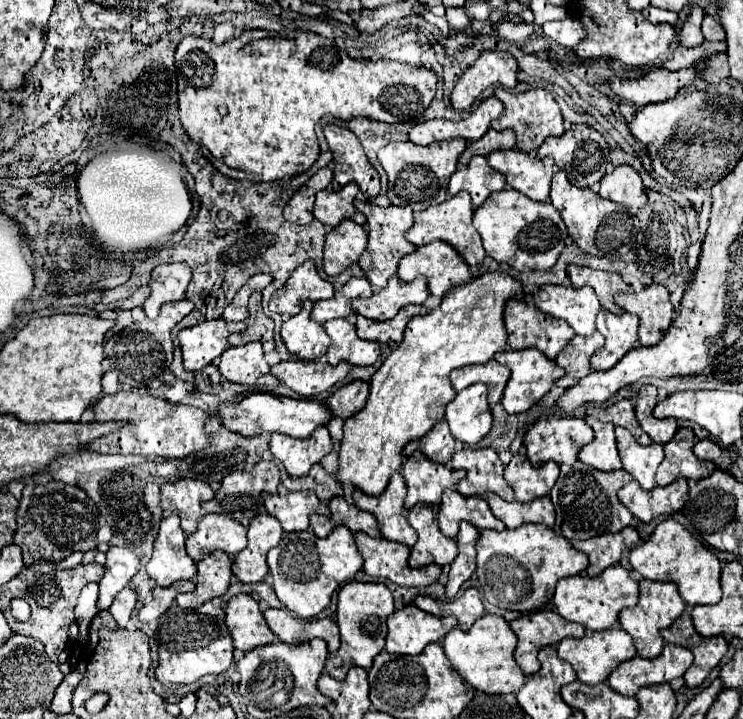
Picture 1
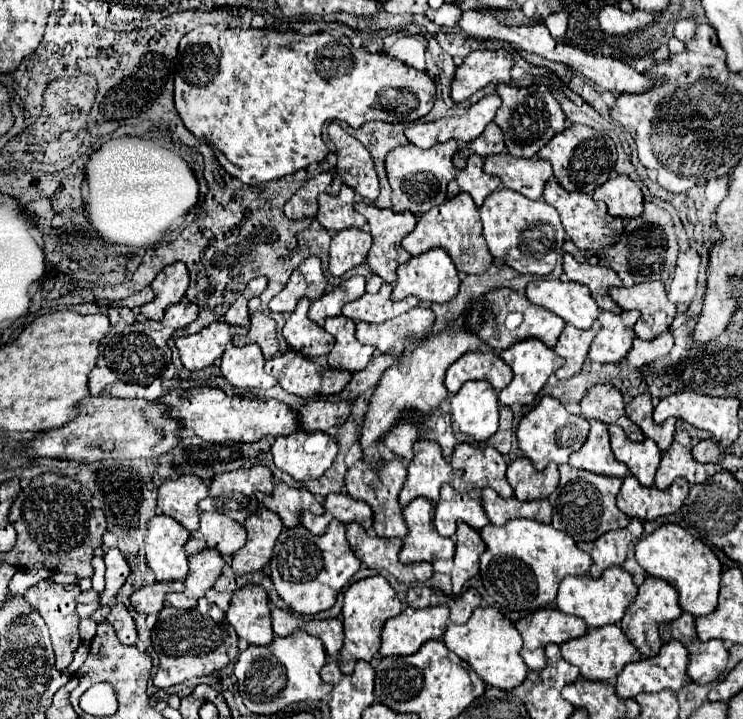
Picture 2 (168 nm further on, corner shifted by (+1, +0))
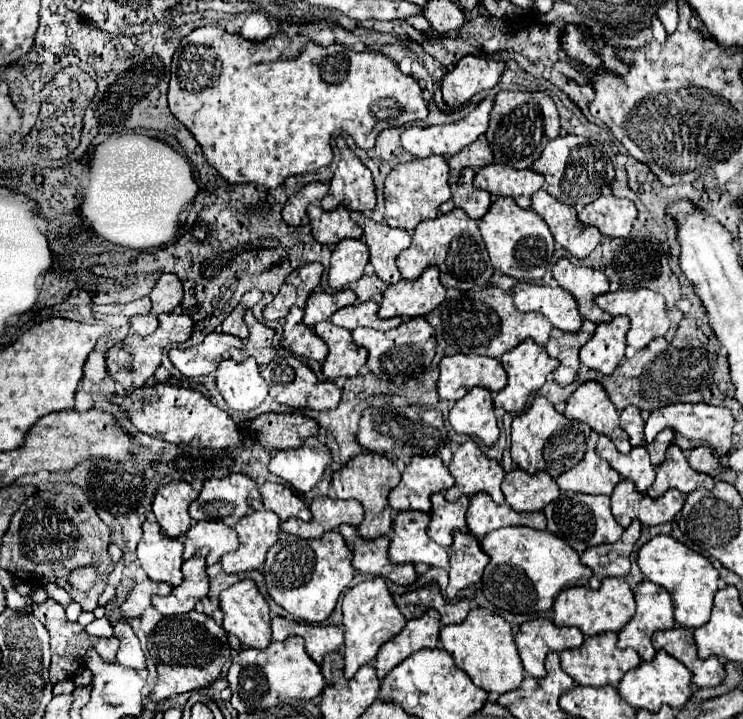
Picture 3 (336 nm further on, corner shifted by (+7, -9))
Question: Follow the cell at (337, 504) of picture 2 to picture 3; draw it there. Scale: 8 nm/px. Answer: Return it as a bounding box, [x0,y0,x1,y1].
[309,497,363,531]

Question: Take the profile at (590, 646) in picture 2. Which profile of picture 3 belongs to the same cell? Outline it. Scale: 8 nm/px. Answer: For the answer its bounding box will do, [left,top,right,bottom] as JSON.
[561,633,641,687]

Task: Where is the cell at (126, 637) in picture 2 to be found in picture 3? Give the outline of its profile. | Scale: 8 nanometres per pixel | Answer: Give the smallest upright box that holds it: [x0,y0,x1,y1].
[113,621,147,669]

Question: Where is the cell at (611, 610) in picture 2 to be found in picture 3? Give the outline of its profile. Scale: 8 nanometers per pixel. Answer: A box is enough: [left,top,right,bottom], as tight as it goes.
[553,577,635,637]

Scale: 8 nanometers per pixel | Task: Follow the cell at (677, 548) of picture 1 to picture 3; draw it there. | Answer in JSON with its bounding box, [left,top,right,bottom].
[637,535,719,629]

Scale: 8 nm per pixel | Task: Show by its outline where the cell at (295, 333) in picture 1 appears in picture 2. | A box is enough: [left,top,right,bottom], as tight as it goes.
[283,298,333,358]

